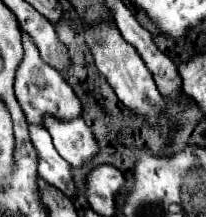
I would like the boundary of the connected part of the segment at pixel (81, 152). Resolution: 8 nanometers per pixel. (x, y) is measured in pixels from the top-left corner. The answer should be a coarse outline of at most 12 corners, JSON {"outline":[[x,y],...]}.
{"outline":[[43,116],[55,150],[71,166],[89,162],[99,146],[81,118]]}

